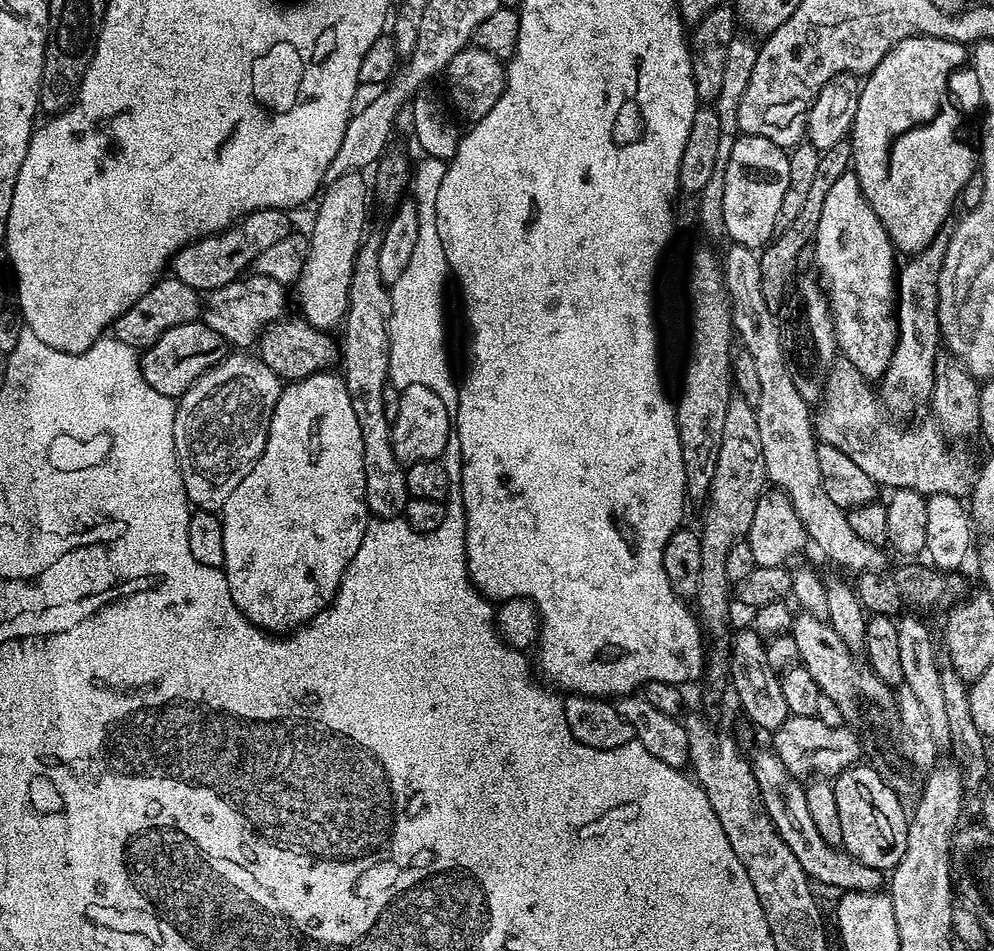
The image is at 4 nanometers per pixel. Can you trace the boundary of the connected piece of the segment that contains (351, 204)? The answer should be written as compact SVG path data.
M351 174L331 181L327 185L328 193L326 188L319 197L321 212L317 214L316 225L310 231L308 261L294 288L300 295L303 319L321 330L331 329L335 320L343 321L348 311L348 291L352 281L352 265L356 263L359 248L358 232L364 214L364 199L368 196L368 188L370 192L369 181L367 184L362 177L360 174Z

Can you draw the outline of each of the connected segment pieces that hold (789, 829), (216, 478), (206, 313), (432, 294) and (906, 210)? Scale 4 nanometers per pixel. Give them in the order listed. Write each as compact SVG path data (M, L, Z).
M775 751L760 752L756 757L751 757L750 763L756 783L762 789L762 803L772 825L778 830L782 842L790 846L790 851L794 858L798 858L802 870L806 870L809 880L820 880L832 888L853 892L878 892L885 887L886 876L881 869L866 868L859 864L847 851L838 850L837 845L830 844L827 836L823 836L818 826L814 826L814 818L810 818L810 806L806 806L805 785L792 776L790 770L786 770Z
M232 356L214 365L209 372L203 372L198 379L179 397L174 414L174 450L186 486L189 501L200 510L223 509L226 498L234 494L234 486L250 474L254 462L266 446L270 430L270 418L280 397L282 381L258 358Z
M259 274L231 280L226 286L207 293L202 316L205 321L210 322L215 333L223 338L225 345L248 344L251 340L253 343L269 324L275 324L285 315L284 307L288 304L285 290L285 285Z
M424 158L420 165L415 165L414 175L410 180L410 192L413 192L416 205L418 228L414 238L410 260L406 270L390 285L392 312L388 315L388 378L396 389L406 386L426 386L434 392L447 406L455 406L460 397L457 377L452 377L452 368L448 365L448 332L444 329L444 287L450 284L450 273L445 254L441 250L441 239L438 238L436 225L436 202L438 186L442 184L445 161Z
M911 36L902 42L898 42L898 46L894 46L882 58L882 62L878 62L878 66L867 73L866 79L863 81L860 97L856 103L856 113L854 114L854 122L852 123L852 131L850 133L850 147L852 149L851 167L856 173L858 182L864 191L864 197L868 200L868 204L874 210L874 214L884 223L884 229L888 232L893 245L897 249L900 248L908 254L918 254L926 247L928 242L939 232L940 227L944 224L944 218L948 214L952 203L956 200L956 195L964 188L964 183L972 176L972 171L978 168L978 152L975 147L972 148L966 141L960 137L960 112L956 109L954 101L948 97L948 79L952 76L952 71L966 60L965 45L955 44L953 40L939 40L933 36Z

